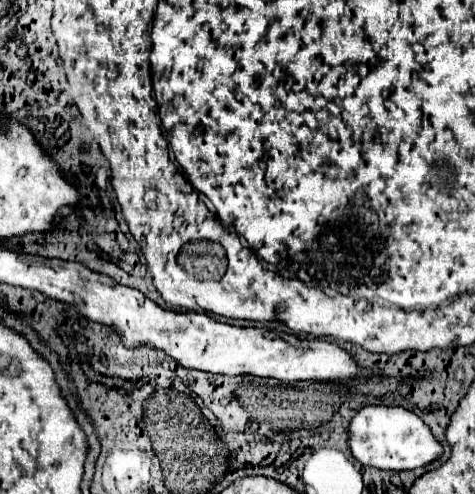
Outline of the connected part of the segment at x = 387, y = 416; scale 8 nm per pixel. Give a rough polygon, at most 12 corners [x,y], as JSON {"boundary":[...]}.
{"boundary":[[366,405],[348,427],[362,465],[424,467],[442,447],[416,413]]}

